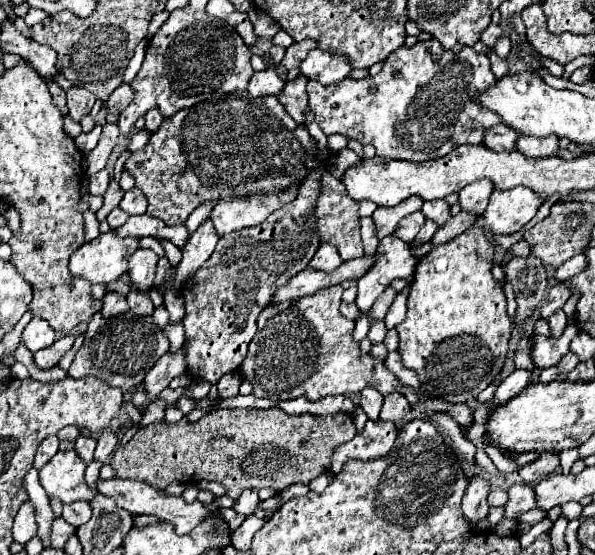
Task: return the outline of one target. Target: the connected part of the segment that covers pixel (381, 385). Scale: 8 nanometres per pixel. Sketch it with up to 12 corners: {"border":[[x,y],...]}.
{"border":[[338,284],[268,306],[240,366],[270,400],[406,394],[474,424],[468,404],[408,388],[360,350]]}

